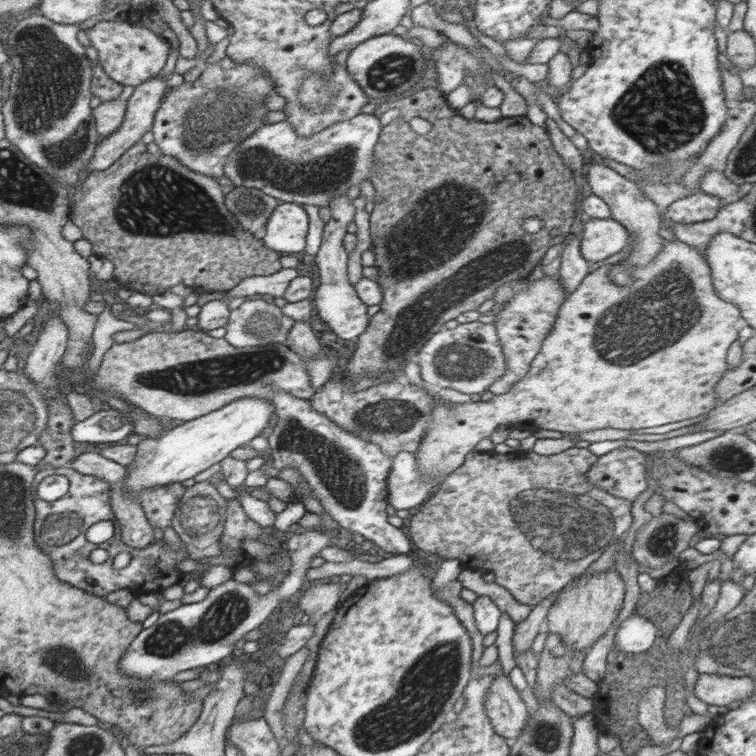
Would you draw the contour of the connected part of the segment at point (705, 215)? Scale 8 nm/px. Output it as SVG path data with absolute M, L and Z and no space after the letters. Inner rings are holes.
M702 192L675 200L665 211L664 220L675 223L697 223L713 219L721 209L717 196Z

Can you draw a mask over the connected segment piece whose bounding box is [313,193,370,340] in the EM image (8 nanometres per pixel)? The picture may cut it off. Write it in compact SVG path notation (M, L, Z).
M340 193L330 199L332 218L323 226L322 246L313 261L318 268L316 275L321 281L314 293L316 301L317 314L324 322L344 340L358 338L370 323L368 319L367 306L360 300L356 289L348 281L347 262L349 253L344 250L343 240L346 236L346 228L353 221L355 208L352 205L347 193Z

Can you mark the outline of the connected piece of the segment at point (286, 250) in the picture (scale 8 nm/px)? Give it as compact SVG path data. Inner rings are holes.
M280 202L266 221L260 236L268 249L282 255L305 250L309 218L303 205Z

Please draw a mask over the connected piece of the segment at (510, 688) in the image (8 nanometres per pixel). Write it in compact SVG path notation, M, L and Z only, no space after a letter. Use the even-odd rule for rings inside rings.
M504 674L496 678L493 675L483 710L496 734L510 741L520 736L530 717L520 692Z

